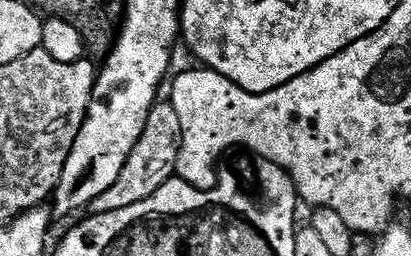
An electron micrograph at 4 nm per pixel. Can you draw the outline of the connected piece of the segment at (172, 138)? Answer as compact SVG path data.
M162 99L150 109L148 119L144 123L144 131L132 147L132 155L128 155L128 163L124 163L124 171L120 171L120 179L104 191L104 195L96 195L96 199L89 205L90 213L107 213L120 211L120 207L132 207L132 203L140 203L152 195L171 177L175 176L178 167L178 152L182 150L182 132L180 119L176 109L170 105L169 100Z

